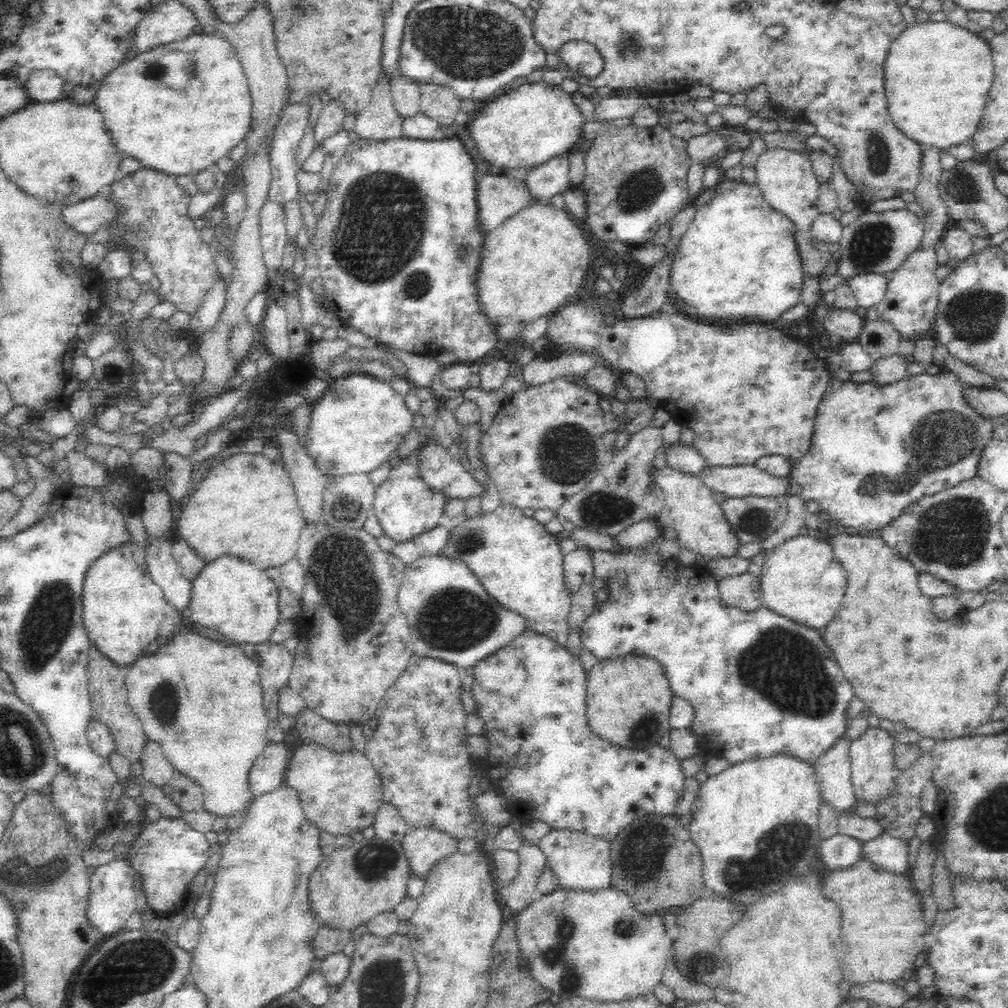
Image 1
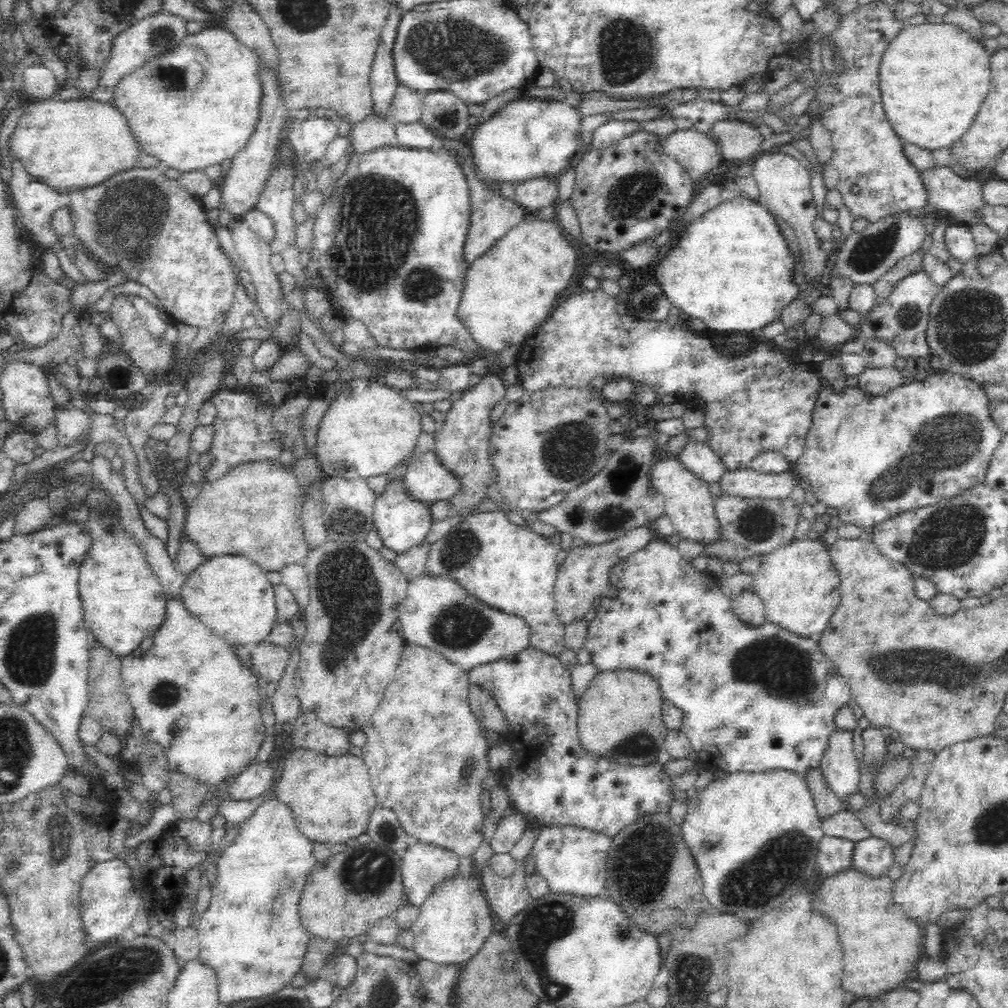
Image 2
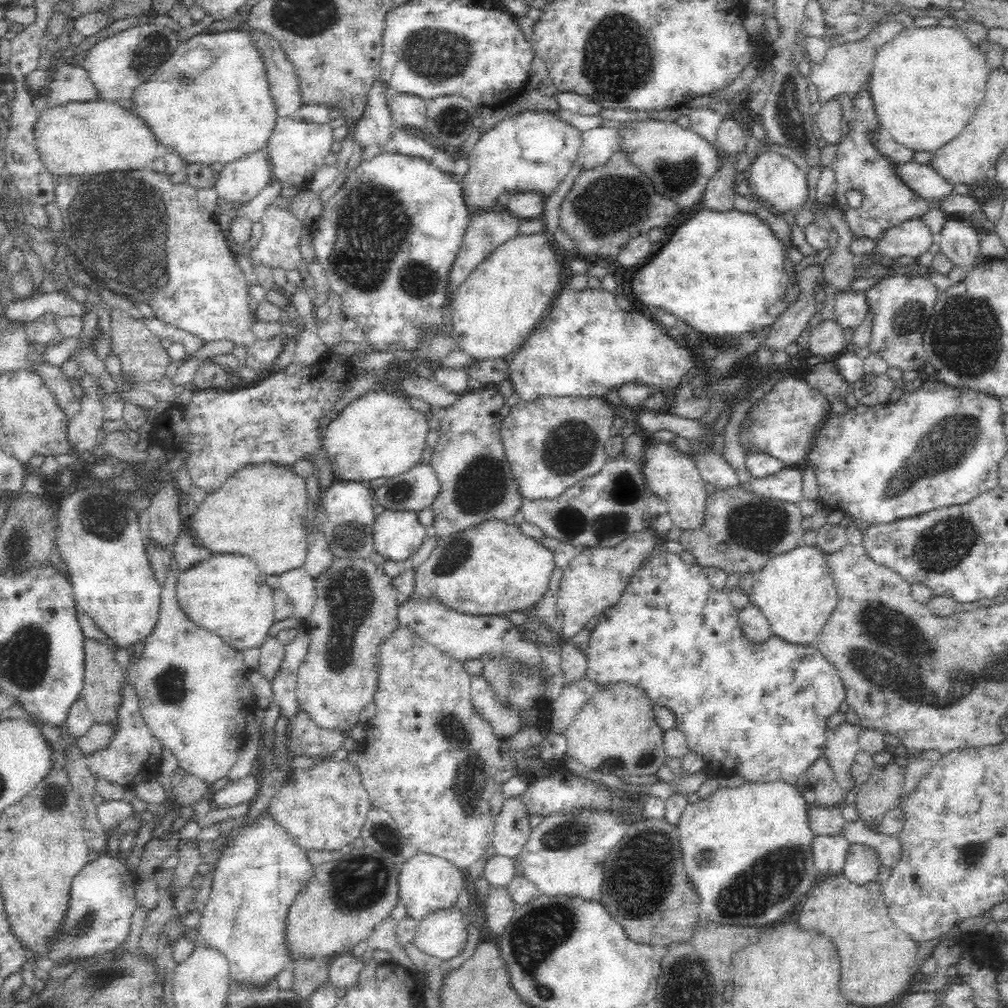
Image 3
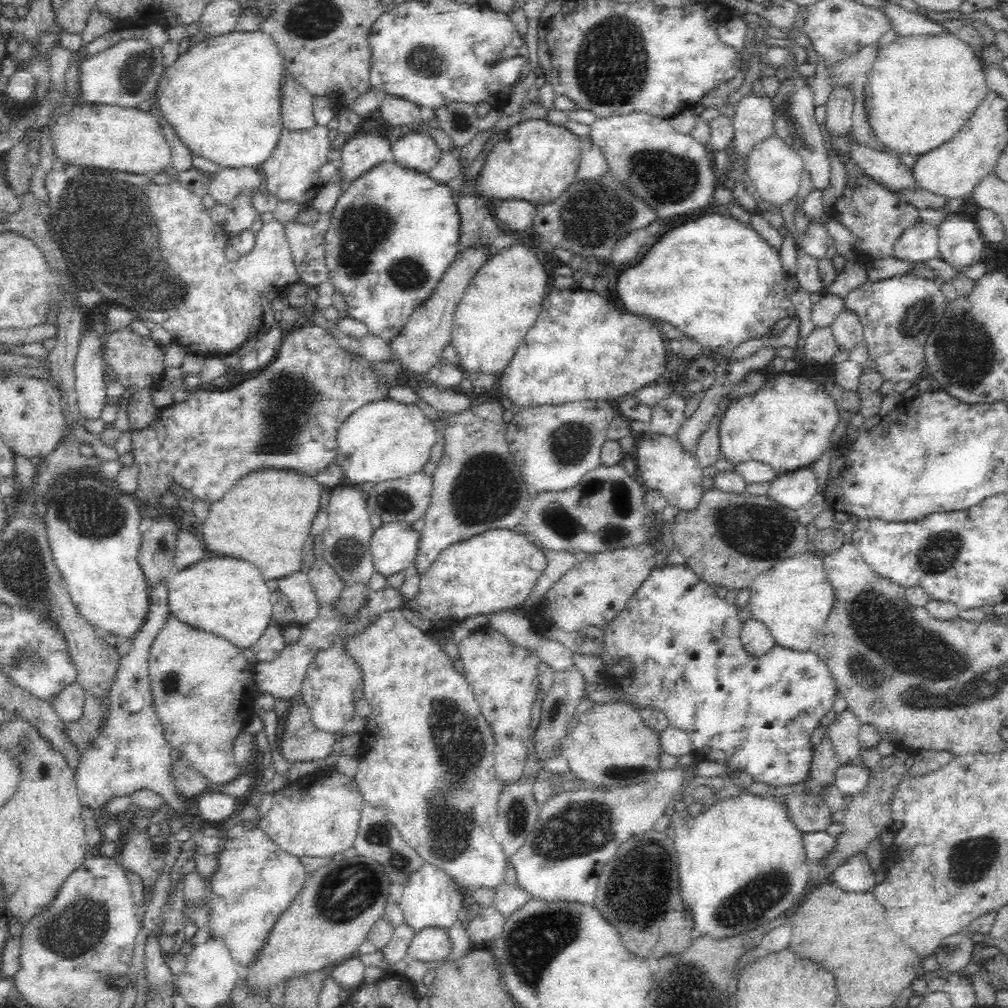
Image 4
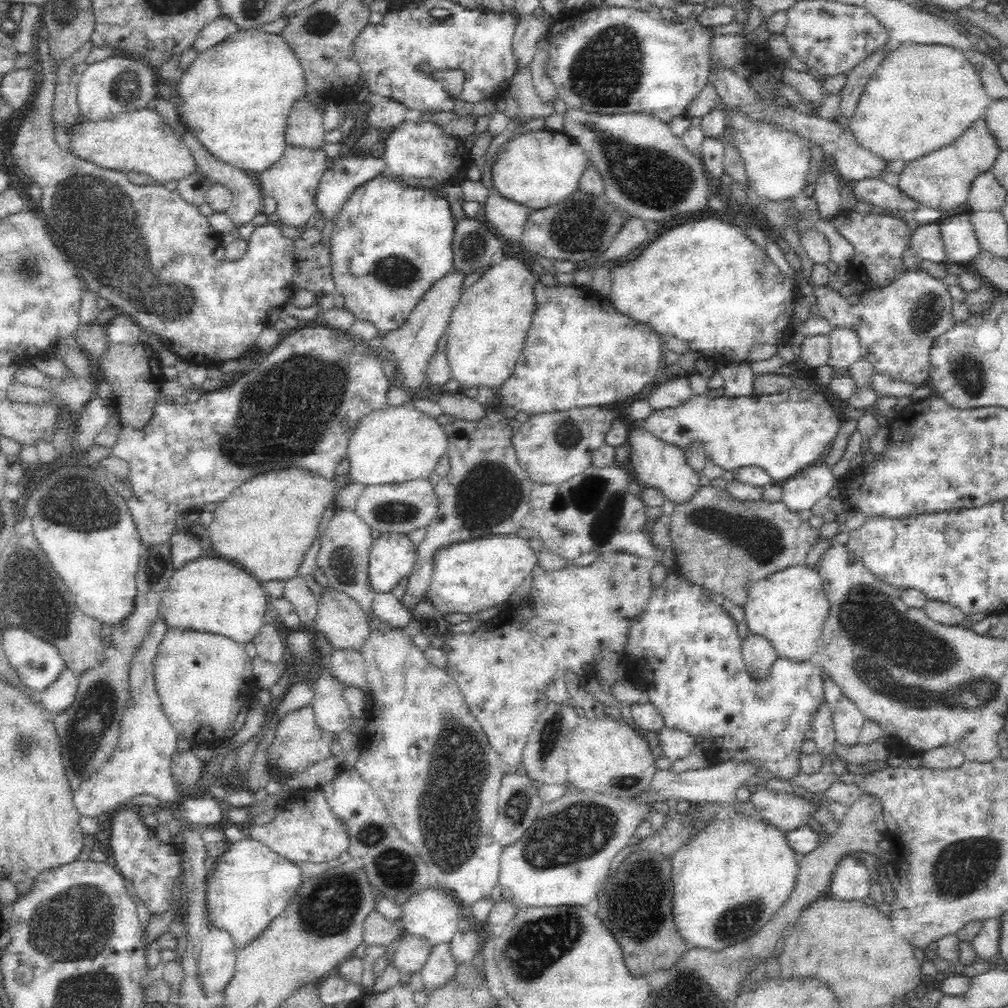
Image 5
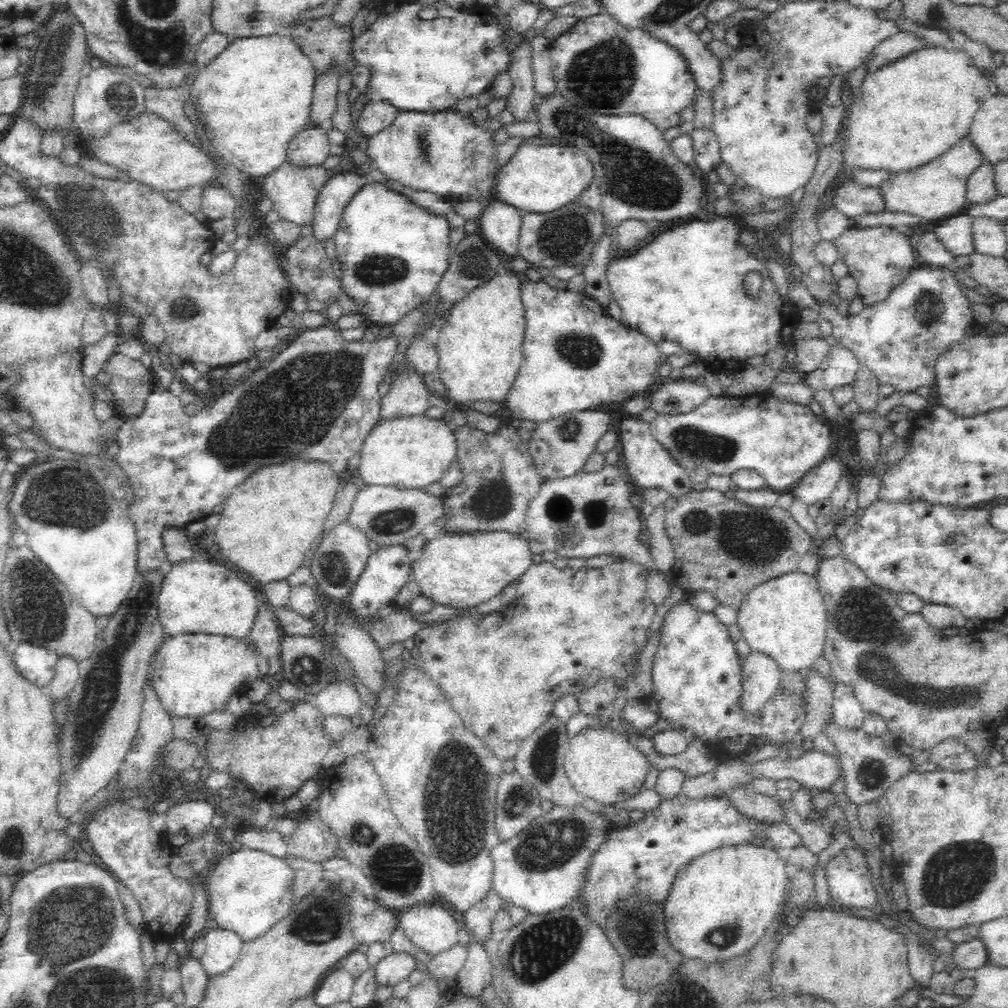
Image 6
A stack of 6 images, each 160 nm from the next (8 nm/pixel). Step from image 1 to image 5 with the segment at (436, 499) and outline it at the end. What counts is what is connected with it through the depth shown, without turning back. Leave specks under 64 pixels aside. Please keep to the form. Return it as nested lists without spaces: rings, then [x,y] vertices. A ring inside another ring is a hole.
[[[382,532],[373,540],[369,554],[368,576],[372,589],[376,592],[390,591],[403,576],[412,572],[416,553],[407,534]]]

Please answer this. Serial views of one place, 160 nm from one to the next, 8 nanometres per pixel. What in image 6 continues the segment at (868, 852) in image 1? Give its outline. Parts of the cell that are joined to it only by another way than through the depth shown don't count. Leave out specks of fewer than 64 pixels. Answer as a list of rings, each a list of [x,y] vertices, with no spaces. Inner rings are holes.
[[[852,848],[836,853],[826,865],[829,896],[845,909],[870,912],[876,904],[874,877],[864,856]]]

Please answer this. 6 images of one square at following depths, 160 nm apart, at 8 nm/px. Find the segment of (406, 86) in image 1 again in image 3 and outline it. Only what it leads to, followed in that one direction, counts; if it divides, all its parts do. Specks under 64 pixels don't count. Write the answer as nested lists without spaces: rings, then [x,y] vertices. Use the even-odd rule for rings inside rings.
[[[392,88],[386,92],[391,118],[397,127],[416,127],[424,130],[427,101],[418,95],[403,93]]]

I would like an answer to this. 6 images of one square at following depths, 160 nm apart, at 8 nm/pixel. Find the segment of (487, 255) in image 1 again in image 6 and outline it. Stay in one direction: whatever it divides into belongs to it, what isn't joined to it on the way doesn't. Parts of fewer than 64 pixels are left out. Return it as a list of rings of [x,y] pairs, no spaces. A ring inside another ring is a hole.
[[[513,270],[496,272],[489,281],[475,286],[450,308],[442,328],[435,336],[434,345],[440,357],[437,374],[447,390],[446,399],[451,406],[467,404],[471,400],[504,401],[523,359],[521,350],[526,332],[526,317],[521,290],[524,279],[522,273]]]

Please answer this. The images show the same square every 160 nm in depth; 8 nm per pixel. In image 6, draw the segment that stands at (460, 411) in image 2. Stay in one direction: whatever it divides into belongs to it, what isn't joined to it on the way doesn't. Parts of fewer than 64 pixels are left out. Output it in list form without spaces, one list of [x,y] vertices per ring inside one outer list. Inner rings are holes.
[[[501,424],[489,433],[474,426],[453,426],[455,462],[462,480],[440,497],[445,509],[442,532],[475,534],[505,531],[516,536],[527,528],[525,517],[530,502],[538,495],[542,480],[526,452],[526,443],[510,424]],[[408,602],[405,605],[395,607],[390,616],[376,621],[368,618],[365,621],[365,626],[369,626],[370,634],[378,643],[380,650],[386,650],[396,642],[402,643],[409,637],[416,635],[416,632],[426,628],[427,624],[427,622],[420,622],[414,616]]]

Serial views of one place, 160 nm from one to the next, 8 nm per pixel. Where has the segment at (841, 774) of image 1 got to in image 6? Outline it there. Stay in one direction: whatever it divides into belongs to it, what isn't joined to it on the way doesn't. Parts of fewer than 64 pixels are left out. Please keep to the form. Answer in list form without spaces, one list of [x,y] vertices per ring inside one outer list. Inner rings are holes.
[[[835,682],[831,722],[838,729],[858,730],[863,725],[867,715],[858,699],[854,696],[853,690],[841,682]]]

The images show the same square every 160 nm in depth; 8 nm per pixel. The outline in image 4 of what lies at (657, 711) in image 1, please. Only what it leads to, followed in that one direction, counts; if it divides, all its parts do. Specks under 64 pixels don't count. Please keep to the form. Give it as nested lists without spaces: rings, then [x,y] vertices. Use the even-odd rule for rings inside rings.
[[[625,700],[598,702],[590,710],[578,714],[576,720],[561,742],[569,770],[577,778],[592,782],[597,788],[615,789],[644,782],[661,769],[659,762],[663,751],[659,733],[644,722],[641,707],[635,703]]]

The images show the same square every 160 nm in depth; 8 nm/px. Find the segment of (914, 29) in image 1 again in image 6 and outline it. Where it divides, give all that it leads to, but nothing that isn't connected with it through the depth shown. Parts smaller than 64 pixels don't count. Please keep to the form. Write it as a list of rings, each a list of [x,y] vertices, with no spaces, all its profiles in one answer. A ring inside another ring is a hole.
[[[926,46],[911,51],[863,78],[859,92],[850,104],[842,154],[844,167],[890,170],[895,174],[926,164],[969,134],[978,108],[991,96],[988,79],[964,50]]]

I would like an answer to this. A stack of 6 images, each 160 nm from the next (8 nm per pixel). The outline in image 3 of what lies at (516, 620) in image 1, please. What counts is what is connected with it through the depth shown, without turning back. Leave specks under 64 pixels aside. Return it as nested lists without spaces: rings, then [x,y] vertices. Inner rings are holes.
[[[406,598],[400,604],[398,620],[402,628],[417,634],[421,640],[439,648],[446,656],[462,662],[480,658],[509,658],[528,666],[539,667],[538,645],[526,637],[522,626],[501,615],[467,614],[447,606],[442,600],[428,598]]]

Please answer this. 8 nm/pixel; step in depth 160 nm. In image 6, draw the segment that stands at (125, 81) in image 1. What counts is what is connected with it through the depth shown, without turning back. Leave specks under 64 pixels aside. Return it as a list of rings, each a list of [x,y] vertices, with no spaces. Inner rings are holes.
[[[283,32],[281,34],[235,38],[231,39],[228,46],[226,46],[216,58],[210,59],[204,67],[195,70],[193,80],[189,82],[189,102],[192,102],[194,112],[201,118],[200,122],[206,129],[206,135],[208,135],[210,144],[216,148],[216,152],[218,152],[228,164],[232,164],[234,168],[238,168],[238,170],[248,178],[266,176],[266,174],[274,172],[284,161],[286,161],[290,139],[292,139],[292,136],[294,136],[296,132],[302,130],[302,128],[306,126],[306,122],[310,119],[309,106],[311,103],[315,78],[316,74],[314,69],[312,69],[310,60],[306,59],[306,56],[304,56],[302,51],[298,49],[298,45],[296,45],[289,33]]]

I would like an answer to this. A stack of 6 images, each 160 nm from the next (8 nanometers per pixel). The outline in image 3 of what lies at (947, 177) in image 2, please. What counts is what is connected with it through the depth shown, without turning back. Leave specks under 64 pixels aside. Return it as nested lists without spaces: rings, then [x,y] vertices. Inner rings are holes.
[[[910,161],[898,163],[897,169],[902,181],[926,199],[932,207],[941,206],[947,197],[954,194],[954,183],[930,164]]]

